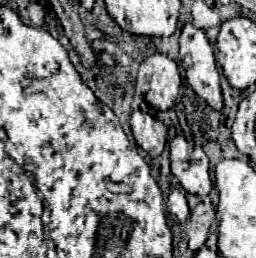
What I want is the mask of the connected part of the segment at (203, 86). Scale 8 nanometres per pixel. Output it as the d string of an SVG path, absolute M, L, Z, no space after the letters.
M185 22L179 36L179 46L189 86L211 108L219 110L223 106L221 88L219 88L219 70L215 64L213 48L205 36L205 30L193 26L191 22Z

